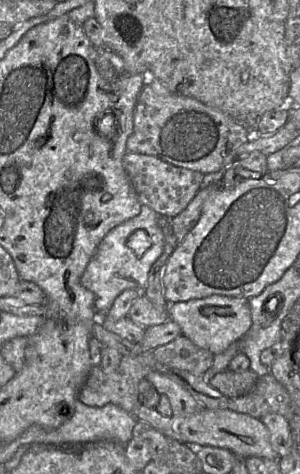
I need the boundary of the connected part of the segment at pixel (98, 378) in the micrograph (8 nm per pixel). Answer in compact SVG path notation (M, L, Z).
M122 356L118 369L112 373L104 372L99 364L93 365L78 399L91 407L113 403L133 414L139 383L151 371L148 365L130 356Z

